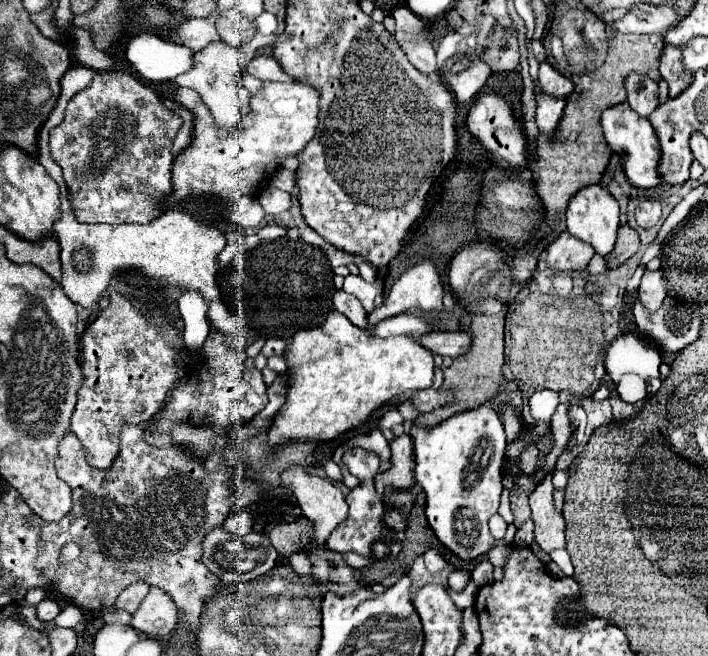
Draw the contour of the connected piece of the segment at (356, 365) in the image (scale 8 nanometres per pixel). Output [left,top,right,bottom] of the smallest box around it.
[268,310,434,444]

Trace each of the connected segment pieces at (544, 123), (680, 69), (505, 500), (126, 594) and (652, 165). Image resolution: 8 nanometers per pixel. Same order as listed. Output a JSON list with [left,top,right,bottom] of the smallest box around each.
[[536,96,564,136],[660,44,692,98],[498,488,512,524],[116,580,150,614],[602,102,660,188]]

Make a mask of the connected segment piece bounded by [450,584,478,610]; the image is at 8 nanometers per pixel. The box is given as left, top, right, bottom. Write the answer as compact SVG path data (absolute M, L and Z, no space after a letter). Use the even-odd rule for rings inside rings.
M468 584L468 588L466 588L462 594L450 592L450 596L452 596L454 604L456 604L460 610L464 610L464 608L468 608L468 606L472 606L472 604L474 604L476 592L478 592L478 586L476 586L476 584Z

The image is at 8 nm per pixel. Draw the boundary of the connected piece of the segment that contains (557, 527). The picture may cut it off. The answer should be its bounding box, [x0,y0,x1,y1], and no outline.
[530,476,564,552]

